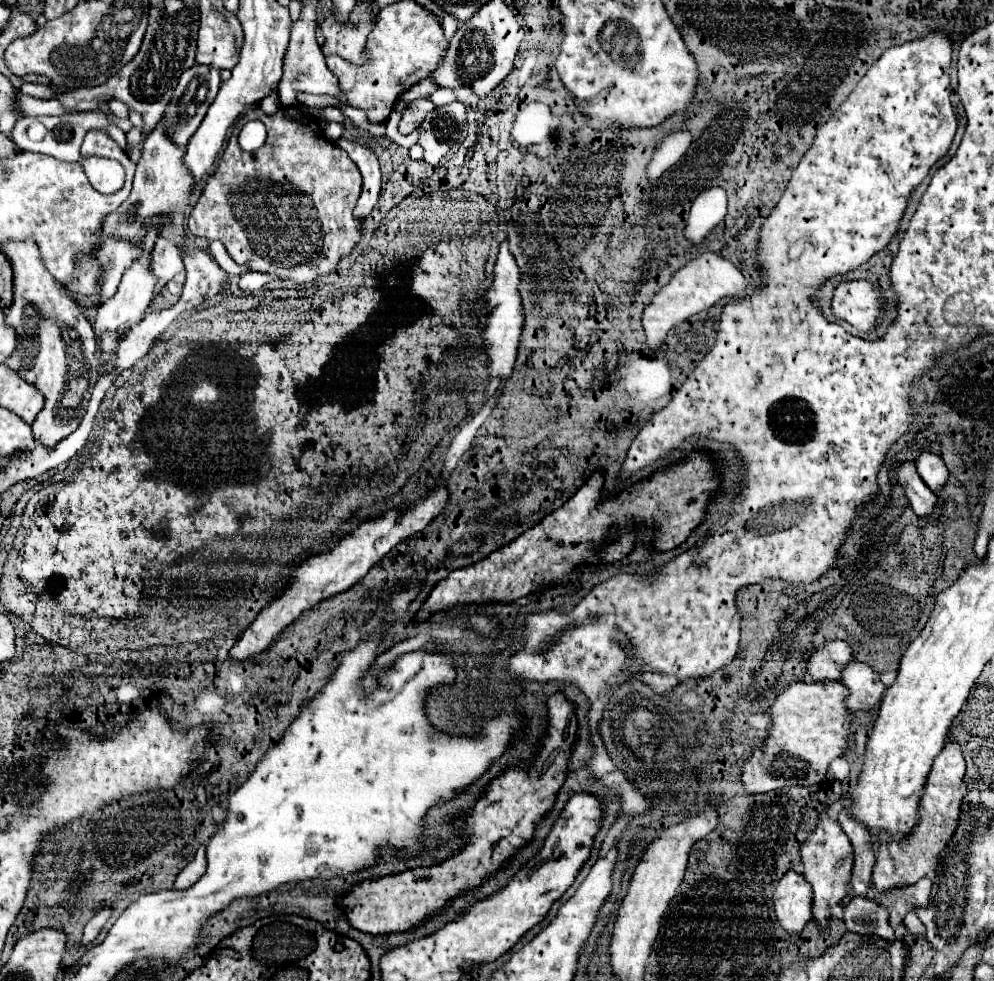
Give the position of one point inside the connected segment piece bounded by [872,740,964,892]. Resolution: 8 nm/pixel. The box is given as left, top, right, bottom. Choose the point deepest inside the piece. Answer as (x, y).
(899, 864)

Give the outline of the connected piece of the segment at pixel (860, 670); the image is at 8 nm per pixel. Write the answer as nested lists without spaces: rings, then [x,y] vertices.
[[[854,662],[842,670],[842,682],[850,690],[846,704],[852,712],[872,710],[884,696],[886,686],[880,680],[880,674],[870,666]]]

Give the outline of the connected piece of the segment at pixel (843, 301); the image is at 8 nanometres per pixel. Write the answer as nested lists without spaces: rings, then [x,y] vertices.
[[[868,280],[842,282],[834,290],[832,310],[858,332],[870,334],[884,316],[884,296],[880,294],[880,288]]]

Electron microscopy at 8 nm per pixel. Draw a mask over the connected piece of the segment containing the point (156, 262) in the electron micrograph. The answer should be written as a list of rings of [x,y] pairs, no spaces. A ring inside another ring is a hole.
[[[158,238],[154,248],[152,248],[152,256],[150,256],[150,268],[152,272],[156,274],[158,278],[158,284],[156,284],[156,296],[160,294],[160,290],[178,274],[184,270],[184,264],[182,264],[182,258],[180,258],[180,252],[178,248],[166,240],[166,238]]]

